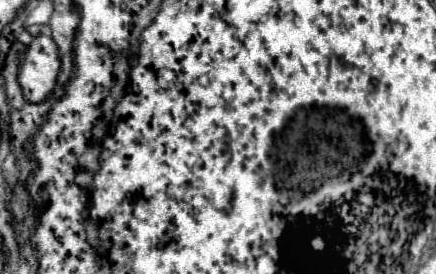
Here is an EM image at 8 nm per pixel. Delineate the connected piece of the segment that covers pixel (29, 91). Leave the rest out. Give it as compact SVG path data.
M41 34L31 40L27 46L25 62L19 70L19 82L23 88L23 96L31 104L39 104L47 100L57 86L57 76L61 70L59 48L53 38Z

